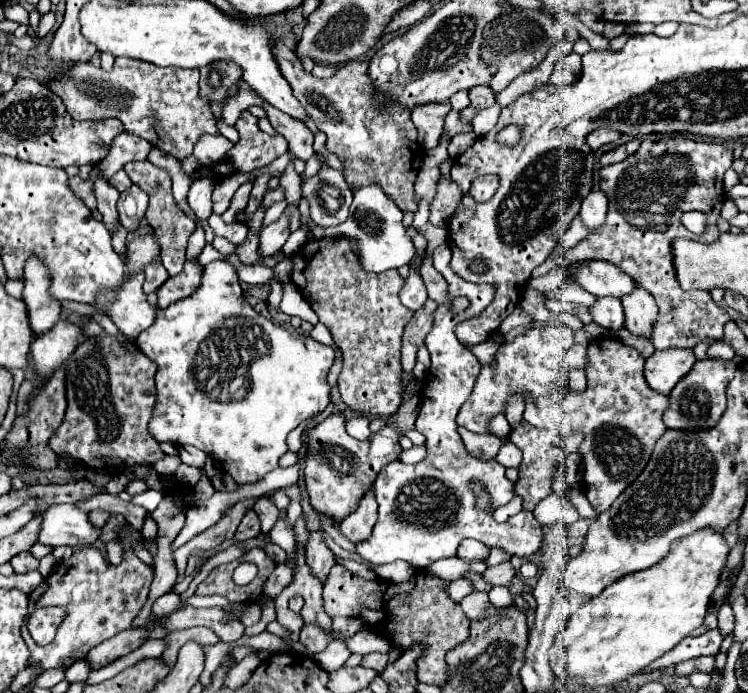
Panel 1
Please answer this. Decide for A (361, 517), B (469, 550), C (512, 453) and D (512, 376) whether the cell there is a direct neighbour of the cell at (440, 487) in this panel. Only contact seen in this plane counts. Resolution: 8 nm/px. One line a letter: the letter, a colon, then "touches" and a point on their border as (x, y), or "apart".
A: touches (364, 539)
B: touches (472, 538)
C: touches (500, 462)
D: touches (469, 397)

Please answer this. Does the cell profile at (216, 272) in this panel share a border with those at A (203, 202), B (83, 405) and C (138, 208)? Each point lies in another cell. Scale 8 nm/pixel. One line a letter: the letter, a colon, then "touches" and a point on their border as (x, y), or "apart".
A: apart
B: touches (154, 391)
C: apart

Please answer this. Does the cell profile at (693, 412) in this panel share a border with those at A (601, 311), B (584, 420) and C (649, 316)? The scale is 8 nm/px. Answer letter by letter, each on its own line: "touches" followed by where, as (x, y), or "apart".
A: apart
B: touches (665, 412)
C: apart

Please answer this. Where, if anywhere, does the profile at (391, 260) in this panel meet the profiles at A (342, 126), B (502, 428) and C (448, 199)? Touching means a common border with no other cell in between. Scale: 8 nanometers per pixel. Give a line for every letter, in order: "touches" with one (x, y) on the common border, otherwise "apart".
A: touches (383, 192)
B: apart
C: apart

